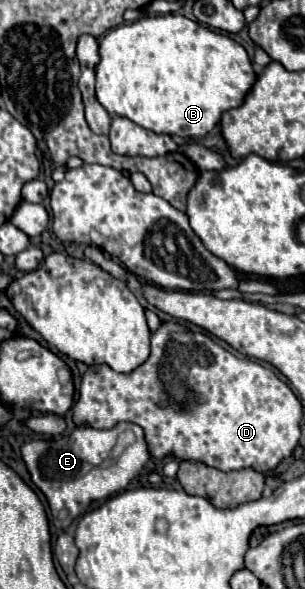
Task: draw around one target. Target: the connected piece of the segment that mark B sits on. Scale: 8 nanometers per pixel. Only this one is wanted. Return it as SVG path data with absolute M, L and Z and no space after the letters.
M146 16L110 30L100 40L100 62L96 66L96 98L110 116L122 116L146 130L168 136L204 136L226 110L240 106L256 74L246 50L228 34L212 32L206 26L182 16Z

